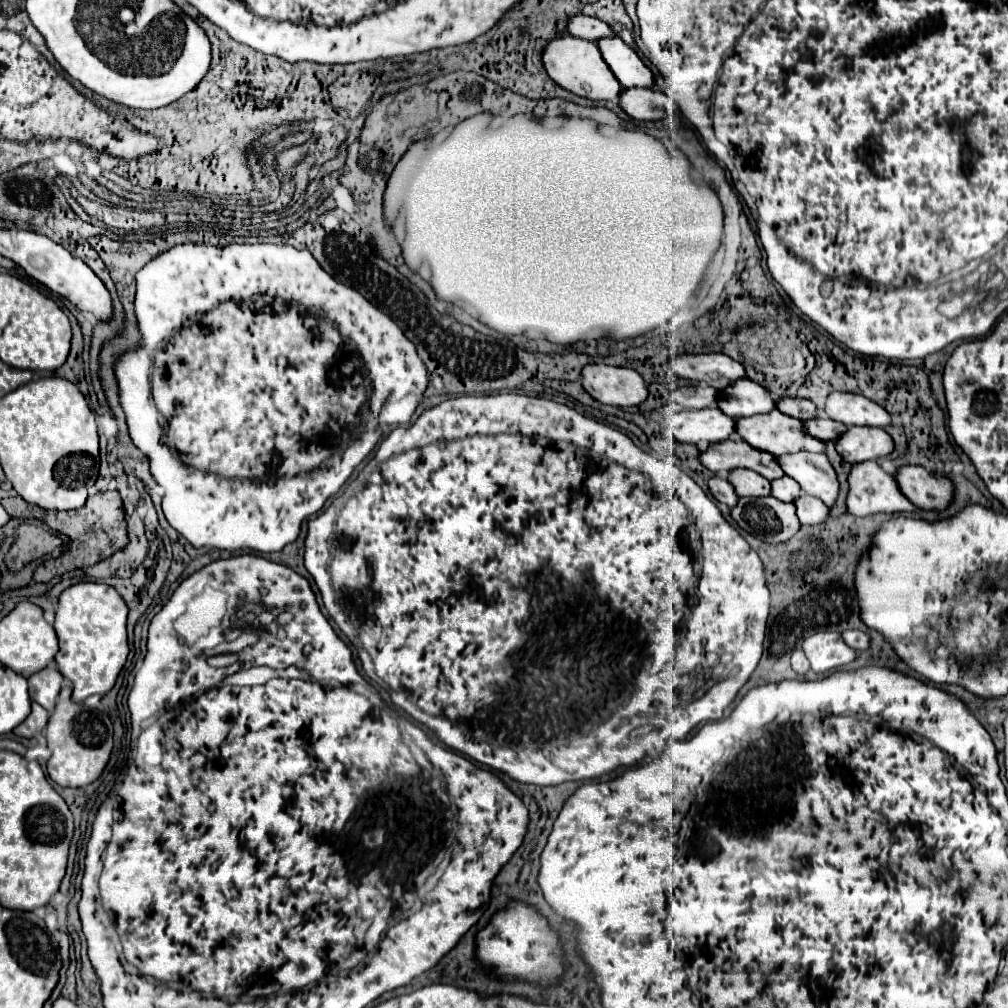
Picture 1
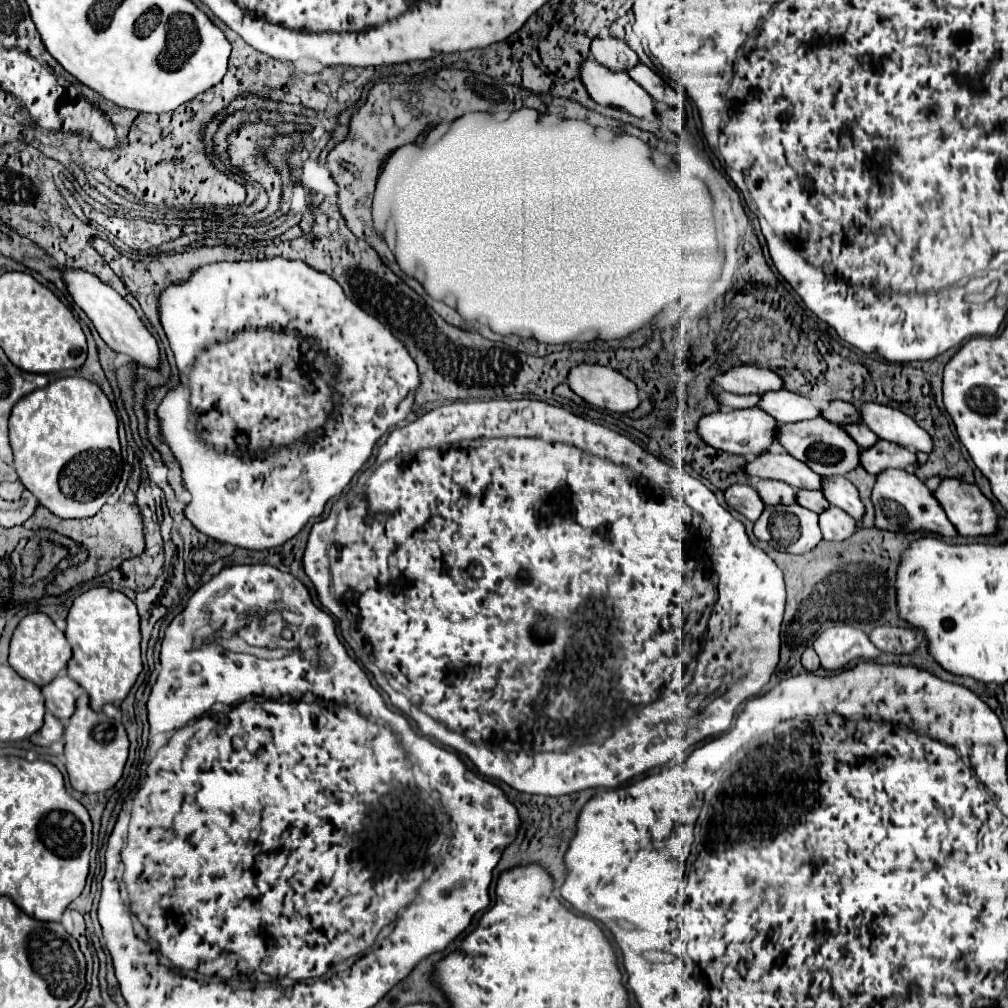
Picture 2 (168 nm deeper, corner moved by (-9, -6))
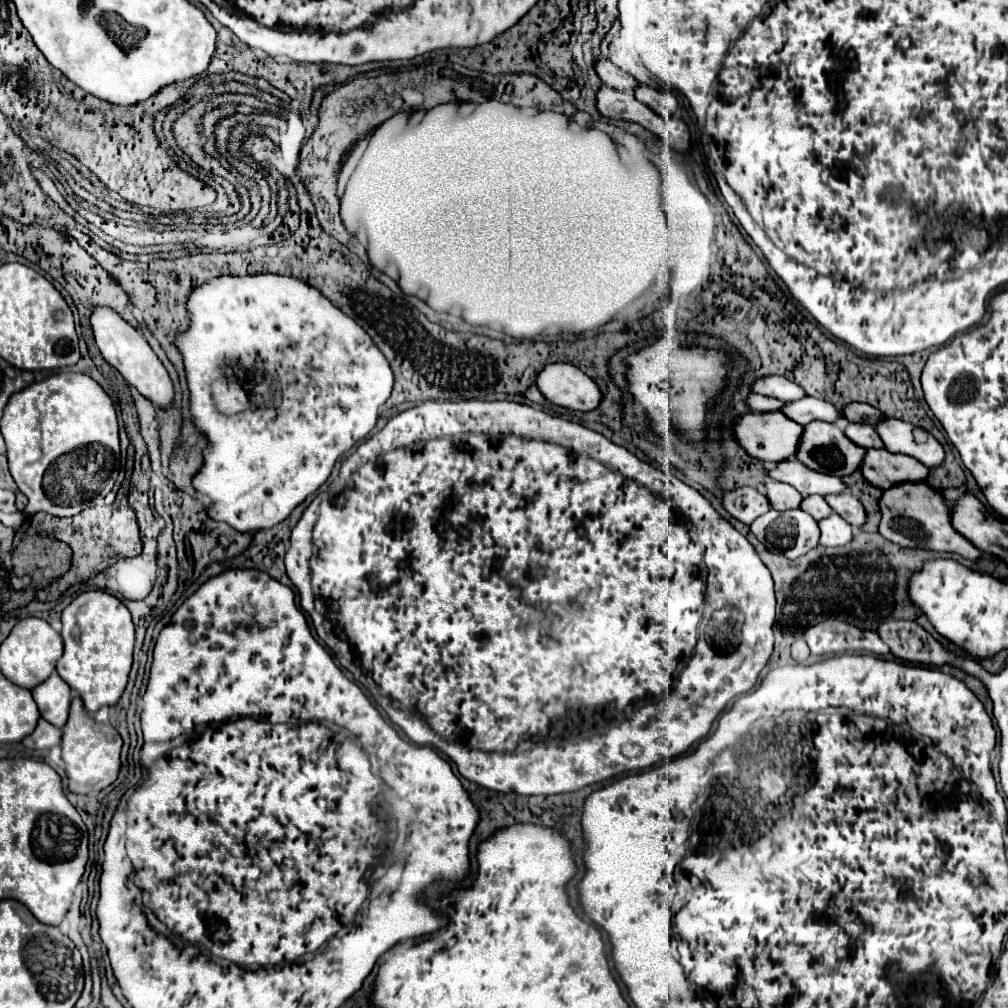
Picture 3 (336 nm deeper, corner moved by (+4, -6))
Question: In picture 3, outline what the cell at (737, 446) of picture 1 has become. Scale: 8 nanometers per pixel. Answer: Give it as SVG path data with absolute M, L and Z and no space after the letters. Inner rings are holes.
M782 460L776 464L776 468L768 470L768 476L794 486L802 496L810 496L810 494L836 494L836 492L844 492L848 486L842 482L842 478L838 476L828 476L816 470L806 468L804 464L800 464L798 460Z

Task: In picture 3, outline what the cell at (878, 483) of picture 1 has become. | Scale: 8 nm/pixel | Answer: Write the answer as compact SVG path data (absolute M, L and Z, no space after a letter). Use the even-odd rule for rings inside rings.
M926 482L894 484L892 488L882 492L882 496L878 500L878 506L880 506L880 512L882 512L878 532L886 540L890 540L898 546L906 546L906 548L924 546L924 548L934 550L934 552L954 552L954 554L960 554L968 560L978 560L982 556L982 552L974 544L970 544L964 536L960 536L952 528L950 506Z

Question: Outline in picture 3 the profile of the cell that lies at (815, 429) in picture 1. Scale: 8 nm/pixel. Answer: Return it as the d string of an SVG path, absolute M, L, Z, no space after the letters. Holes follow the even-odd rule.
M846 424L844 434L858 446L862 448L882 448L884 444L880 442L880 436L870 424Z

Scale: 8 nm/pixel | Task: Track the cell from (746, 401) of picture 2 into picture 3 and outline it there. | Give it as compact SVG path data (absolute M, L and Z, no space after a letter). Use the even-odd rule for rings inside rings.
M748 394L746 398L746 406L750 410L758 410L758 412L770 412L770 410L780 410L782 402L776 398L768 398L762 394Z

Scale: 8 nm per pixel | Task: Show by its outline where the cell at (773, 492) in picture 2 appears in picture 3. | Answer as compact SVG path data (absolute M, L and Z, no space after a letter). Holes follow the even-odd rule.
M772 480L766 484L766 498L774 510L798 508L800 500L802 500L802 496L800 496L800 492L796 492L796 488L782 484L782 482L772 482Z

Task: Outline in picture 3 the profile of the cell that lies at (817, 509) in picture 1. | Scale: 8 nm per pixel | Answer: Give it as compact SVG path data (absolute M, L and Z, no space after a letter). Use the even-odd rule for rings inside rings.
M836 512L818 522L820 526L820 544L822 546L844 546L852 540L852 526L842 520Z

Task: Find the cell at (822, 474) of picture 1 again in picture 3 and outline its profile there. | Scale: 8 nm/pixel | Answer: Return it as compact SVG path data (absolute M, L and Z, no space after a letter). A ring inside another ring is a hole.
M850 492L848 494L832 494L832 496L826 496L826 502L832 506L832 510L842 516L848 524L852 524L854 528L860 528L866 520L866 512L864 512L864 506L862 502L852 496Z

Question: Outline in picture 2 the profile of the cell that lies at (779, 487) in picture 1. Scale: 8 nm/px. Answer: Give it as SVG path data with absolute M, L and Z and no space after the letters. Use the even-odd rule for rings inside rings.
M799 490L797 492L797 504L821 514L823 510L829 508L829 502L825 500L825 496L821 492L809 492L809 490Z

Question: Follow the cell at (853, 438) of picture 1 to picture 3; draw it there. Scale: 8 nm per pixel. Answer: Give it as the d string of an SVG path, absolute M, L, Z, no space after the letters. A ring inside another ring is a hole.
M870 448L862 460L864 478L884 490L900 480L924 480L928 476L928 468L920 464L916 458L906 454L892 454L886 448Z

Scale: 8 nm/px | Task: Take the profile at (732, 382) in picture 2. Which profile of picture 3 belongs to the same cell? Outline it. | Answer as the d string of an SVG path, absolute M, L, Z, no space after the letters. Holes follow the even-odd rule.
M776 374L756 378L756 380L750 384L750 390L756 392L756 394L764 394L764 396L778 398L778 400L782 400L782 402L796 400L796 398L804 396L804 390L802 390L800 386L796 386L794 382L786 380L784 376L776 376Z

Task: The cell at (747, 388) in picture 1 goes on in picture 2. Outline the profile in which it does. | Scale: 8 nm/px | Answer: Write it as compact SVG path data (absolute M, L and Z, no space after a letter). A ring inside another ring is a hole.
M789 390L763 394L759 408L763 408L765 412L769 412L773 418L781 422L801 422L801 420L821 416L821 408L817 408L809 398Z

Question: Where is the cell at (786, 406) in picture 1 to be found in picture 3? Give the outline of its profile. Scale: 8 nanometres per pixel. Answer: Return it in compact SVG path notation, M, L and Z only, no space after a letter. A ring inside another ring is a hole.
M852 402L852 404L844 406L844 408L840 410L840 414L842 414L848 422L862 422L862 424L870 424L870 426L874 426L876 420L882 418L882 414L880 414L876 408L872 408L872 406L868 406L868 404L858 404L858 402Z

